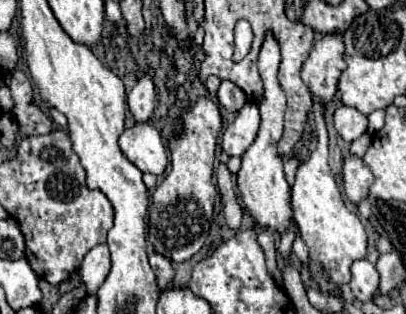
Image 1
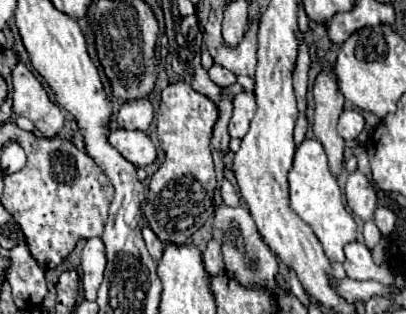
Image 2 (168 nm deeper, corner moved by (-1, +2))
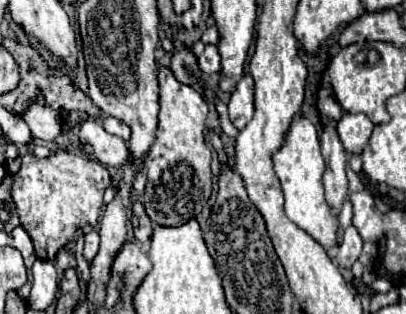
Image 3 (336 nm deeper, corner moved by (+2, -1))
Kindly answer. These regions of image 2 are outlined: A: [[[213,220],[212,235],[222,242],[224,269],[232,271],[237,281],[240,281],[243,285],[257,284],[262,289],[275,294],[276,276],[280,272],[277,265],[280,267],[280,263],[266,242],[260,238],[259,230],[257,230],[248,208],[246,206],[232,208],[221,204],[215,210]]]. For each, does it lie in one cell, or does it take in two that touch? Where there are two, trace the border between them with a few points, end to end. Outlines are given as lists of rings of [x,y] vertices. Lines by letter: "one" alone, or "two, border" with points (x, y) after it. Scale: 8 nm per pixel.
A: one

